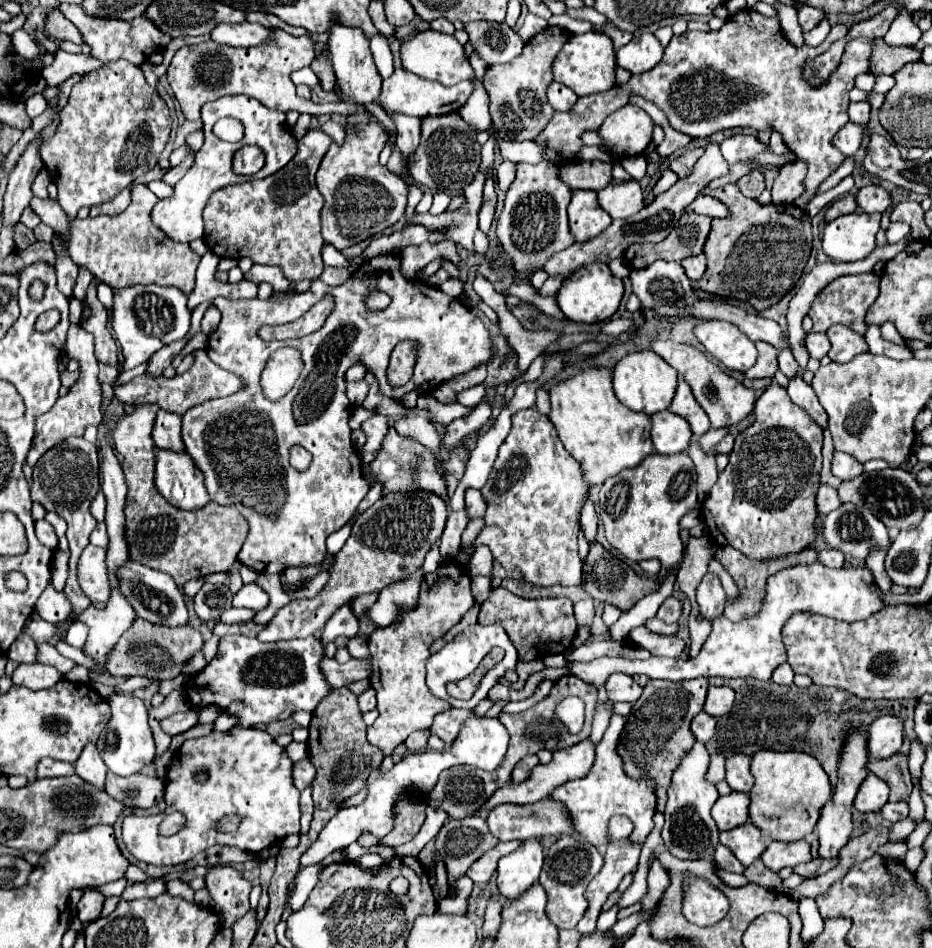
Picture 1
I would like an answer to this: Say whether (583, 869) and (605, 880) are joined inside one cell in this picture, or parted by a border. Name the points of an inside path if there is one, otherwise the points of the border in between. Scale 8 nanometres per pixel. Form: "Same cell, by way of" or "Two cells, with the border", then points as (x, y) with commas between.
Two cells, with the border (576, 928), (588, 908), (588, 900), (584, 895), (586, 887), (600, 872), (603, 865), (603, 854)

